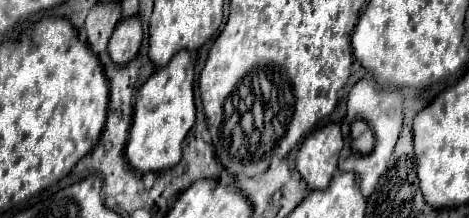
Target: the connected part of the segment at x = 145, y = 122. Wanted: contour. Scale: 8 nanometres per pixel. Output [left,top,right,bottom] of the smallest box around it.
[125,52,195,172]

